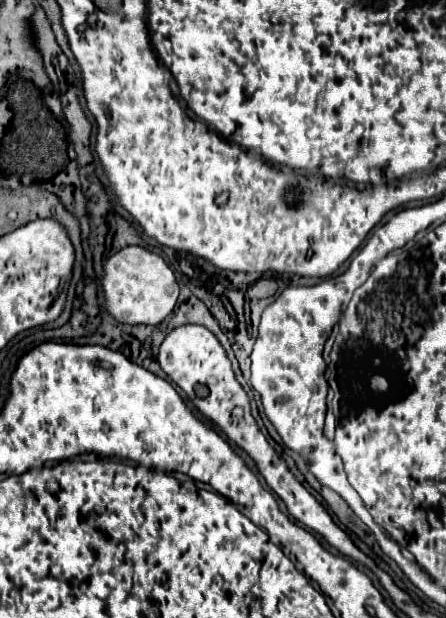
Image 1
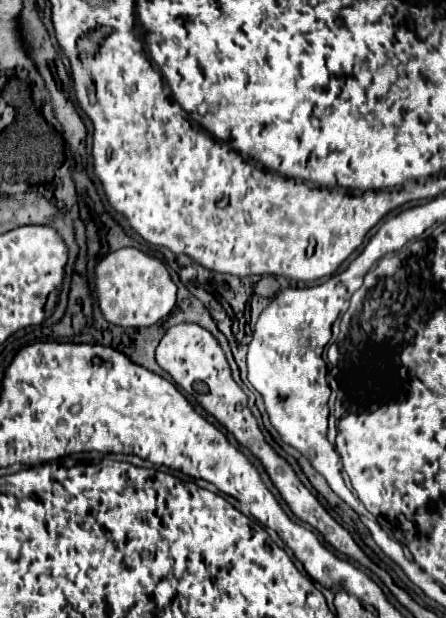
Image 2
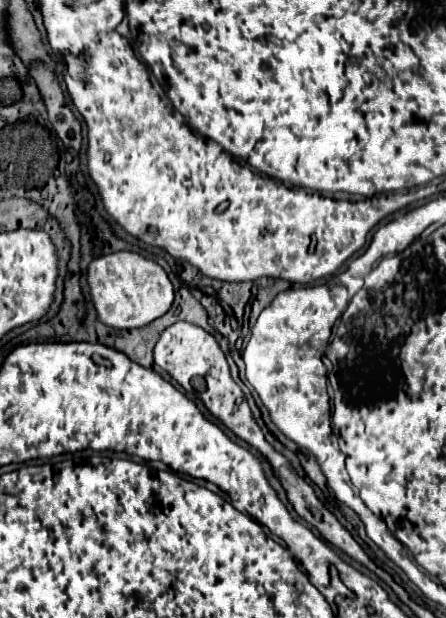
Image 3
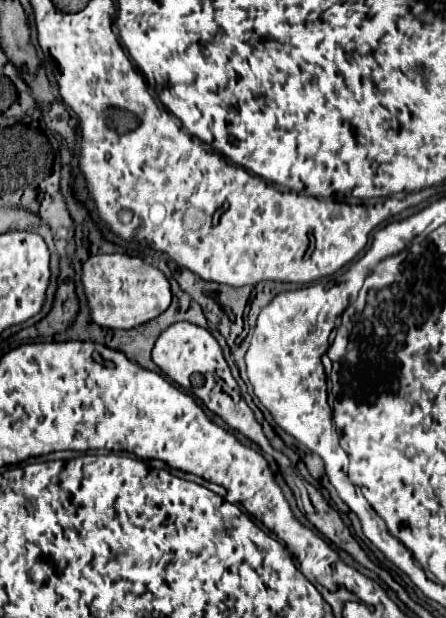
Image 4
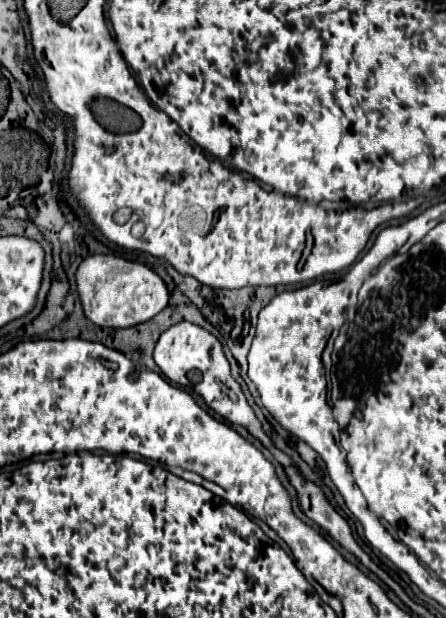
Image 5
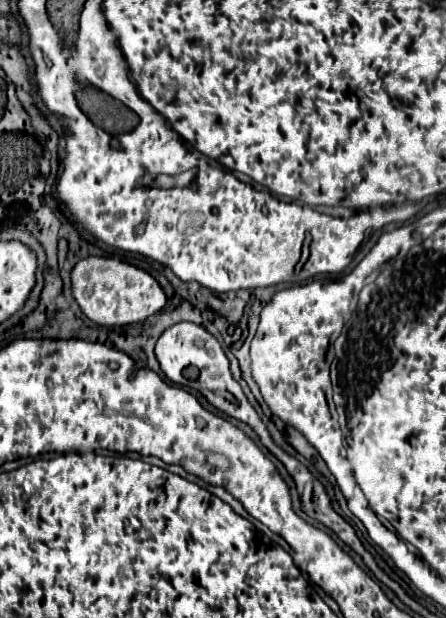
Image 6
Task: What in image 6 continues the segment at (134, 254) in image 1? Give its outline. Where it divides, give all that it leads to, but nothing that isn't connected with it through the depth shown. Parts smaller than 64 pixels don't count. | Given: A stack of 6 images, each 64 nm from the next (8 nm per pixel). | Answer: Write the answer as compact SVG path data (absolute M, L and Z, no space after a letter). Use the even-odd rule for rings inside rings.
M90 256L74 266L72 294L82 312L100 326L126 326L134 322L144 322L166 304L166 294L162 286L146 270L104 256Z

